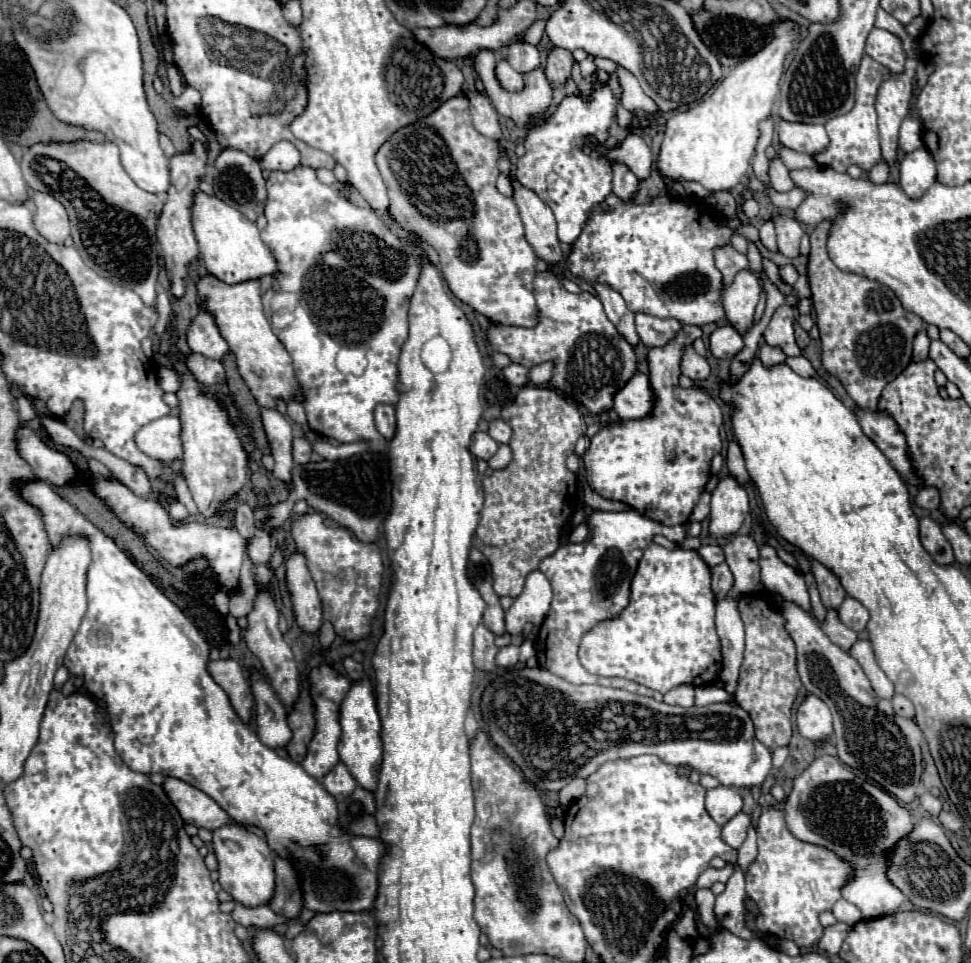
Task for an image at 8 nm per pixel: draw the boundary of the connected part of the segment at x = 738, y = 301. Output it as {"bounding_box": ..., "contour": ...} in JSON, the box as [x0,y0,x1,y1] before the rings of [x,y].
{"bounding_box":[723,272,759,334],"contour":[[[739,272],[735,282],[723,292],[725,320],[745,334],[753,326],[753,314],[759,300],[759,282],[753,272]]]}

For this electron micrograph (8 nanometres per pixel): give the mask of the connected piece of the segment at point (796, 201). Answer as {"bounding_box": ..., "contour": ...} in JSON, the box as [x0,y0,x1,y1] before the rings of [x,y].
{"bounding_box":[767,186,807,210],"contour":[[[797,186],[793,190],[789,190],[789,192],[783,192],[783,194],[781,192],[773,192],[769,188],[767,188],[767,192],[769,192],[773,204],[779,206],[779,208],[785,208],[785,210],[795,210],[807,198],[807,192],[797,188]]]}

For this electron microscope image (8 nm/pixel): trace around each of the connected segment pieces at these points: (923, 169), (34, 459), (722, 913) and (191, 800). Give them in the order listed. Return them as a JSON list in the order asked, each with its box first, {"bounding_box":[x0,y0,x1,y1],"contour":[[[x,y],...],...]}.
[{"bounding_box":[899,146,937,200],"contour":[[[925,146],[917,148],[915,152],[909,152],[901,160],[899,178],[903,192],[913,200],[919,200],[927,192],[927,188],[937,180],[935,162]]]},{"bounding_box":[21,426,77,486],"contour":[[[25,426],[21,430],[25,430],[25,438],[21,438],[21,456],[33,466],[33,470],[37,470],[41,480],[65,486],[77,476],[75,466],[63,452],[49,448],[39,436],[33,434],[31,428]]]},{"bounding_box":[713,866,753,940],"contour":[[[737,866],[735,868],[735,874],[727,882],[725,892],[717,896],[717,902],[715,902],[713,912],[715,912],[717,922],[723,928],[727,928],[729,932],[737,934],[739,938],[749,940],[749,938],[753,938],[753,932],[745,924],[745,914],[747,914],[745,900],[747,900],[745,876],[743,876],[743,872]]]},{"bounding_box":[163,778,231,830],"contour":[[[167,778],[163,790],[167,792],[169,800],[175,804],[175,808],[179,810],[181,818],[187,824],[195,824],[197,828],[217,830],[231,822],[227,812],[213,798],[209,798],[205,792],[183,780]]]}]

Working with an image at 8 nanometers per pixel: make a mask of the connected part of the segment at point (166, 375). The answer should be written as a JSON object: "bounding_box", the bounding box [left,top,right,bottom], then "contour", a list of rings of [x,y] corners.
{"bounding_box":[157,368,181,392],"contour":[[[159,368],[157,370],[157,378],[159,378],[159,384],[161,384],[161,388],[165,392],[177,392],[181,388],[181,378],[171,368]]]}

